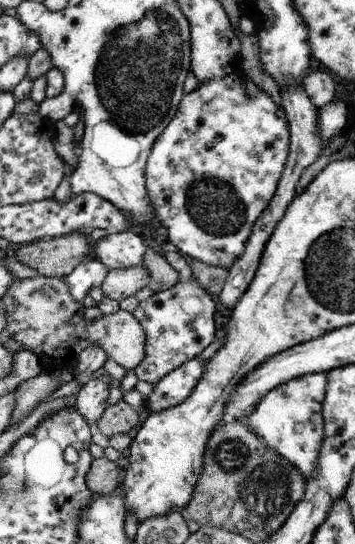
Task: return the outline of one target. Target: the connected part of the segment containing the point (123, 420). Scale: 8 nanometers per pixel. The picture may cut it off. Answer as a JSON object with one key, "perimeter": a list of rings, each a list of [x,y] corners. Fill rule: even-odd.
{"perimeter":[[[122,399],[114,405],[107,406],[94,430],[100,431],[102,435],[109,438],[118,434],[126,434],[138,425],[138,414]]]}

